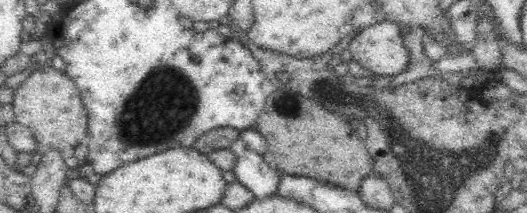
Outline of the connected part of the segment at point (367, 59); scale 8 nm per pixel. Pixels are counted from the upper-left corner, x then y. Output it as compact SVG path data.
M385 20L364 28L348 44L352 60L377 77L394 77L409 66L409 52L405 49L397 23Z

